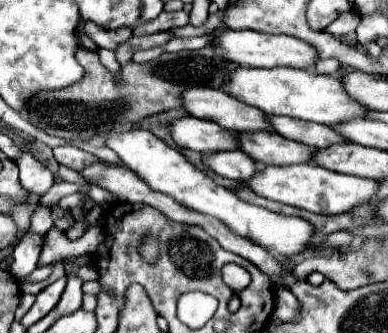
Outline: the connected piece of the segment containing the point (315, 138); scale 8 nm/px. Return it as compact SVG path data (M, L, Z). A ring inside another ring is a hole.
M266 116L266 122L270 122L272 132L290 138L294 142L302 142L306 146L314 148L324 148L332 146L338 142L346 142L340 134L336 134L332 128L316 124L316 122L302 122L296 118L286 118L286 116Z

